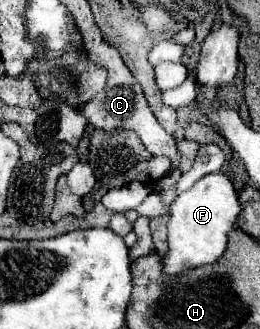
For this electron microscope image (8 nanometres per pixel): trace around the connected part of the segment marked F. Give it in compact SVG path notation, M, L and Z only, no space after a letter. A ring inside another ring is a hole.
M224 172L206 174L190 190L176 196L176 200L170 206L168 252L164 258L164 270L168 274L178 274L186 268L216 262L226 248L228 230L234 228L240 210L242 204L238 192Z

